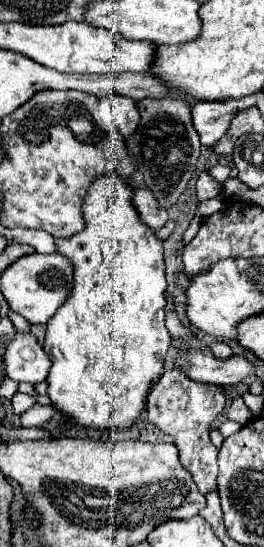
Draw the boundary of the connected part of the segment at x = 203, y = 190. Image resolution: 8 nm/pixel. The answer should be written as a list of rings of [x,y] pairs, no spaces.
[[[201,173],[197,183],[195,183],[195,189],[197,189],[195,199],[197,199],[197,203],[201,203],[201,201],[207,201],[207,199],[215,197],[221,191],[221,185],[209,173]]]

